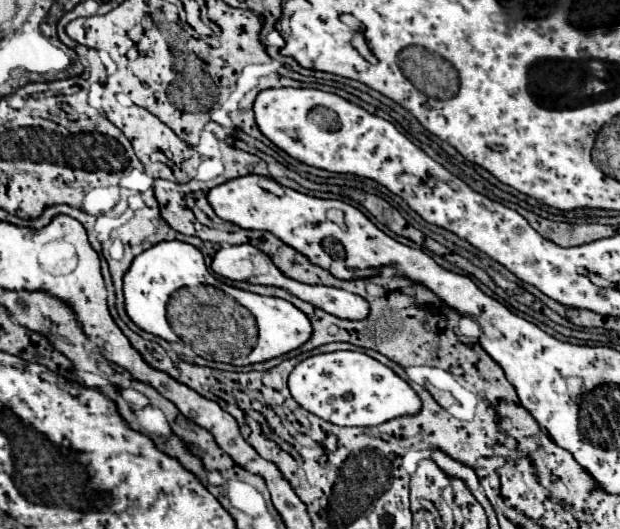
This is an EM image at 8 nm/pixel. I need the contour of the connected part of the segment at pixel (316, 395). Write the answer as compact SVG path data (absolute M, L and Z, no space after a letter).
M335 351L303 359L289 375L289 389L301 407L335 425L373 427L421 411L421 399L405 379L357 351Z

